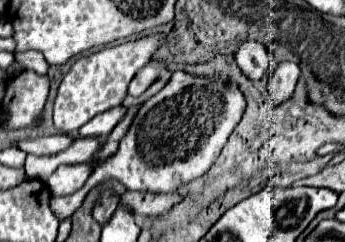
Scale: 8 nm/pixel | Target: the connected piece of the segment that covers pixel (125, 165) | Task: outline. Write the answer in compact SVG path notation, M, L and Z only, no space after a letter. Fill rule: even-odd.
M180 70L174 72L164 88L140 106L118 150L92 172L84 188L68 196L52 196L50 210L60 222L70 218L90 188L110 178L120 180L128 190L176 192L180 184L202 176L212 166L230 132L240 122L244 106L246 100L236 86L224 86Z

